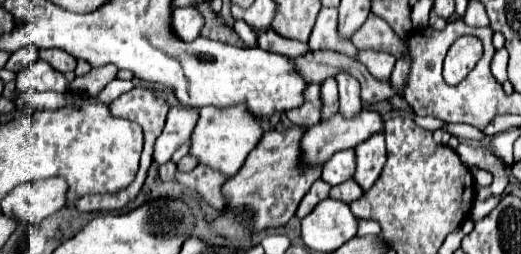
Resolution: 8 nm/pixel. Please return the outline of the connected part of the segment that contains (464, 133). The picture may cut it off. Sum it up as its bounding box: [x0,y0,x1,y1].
[442,123,485,140]

